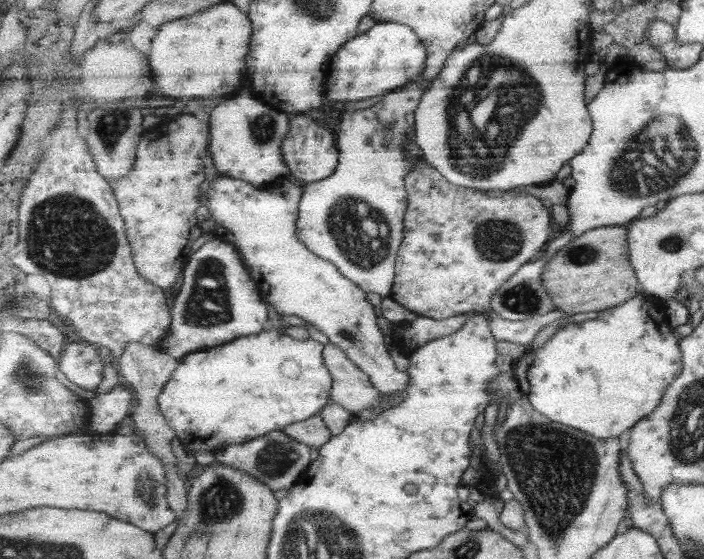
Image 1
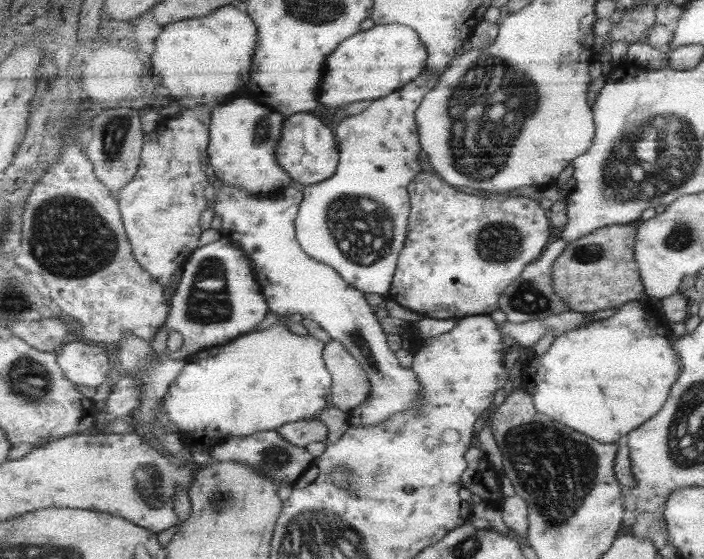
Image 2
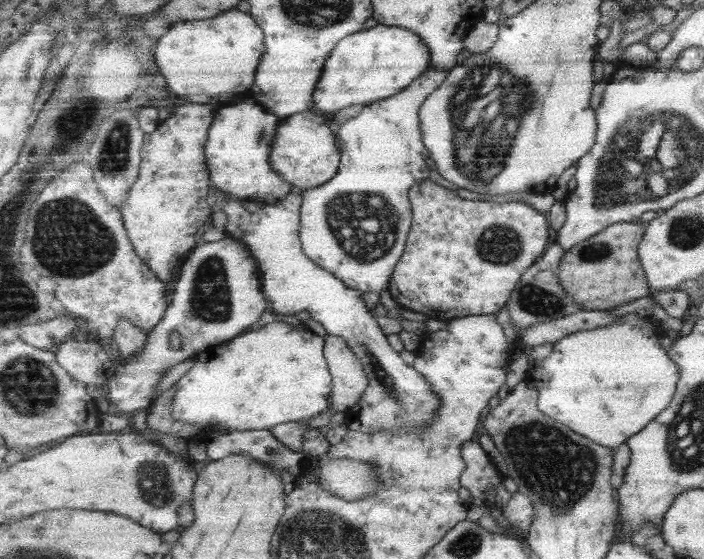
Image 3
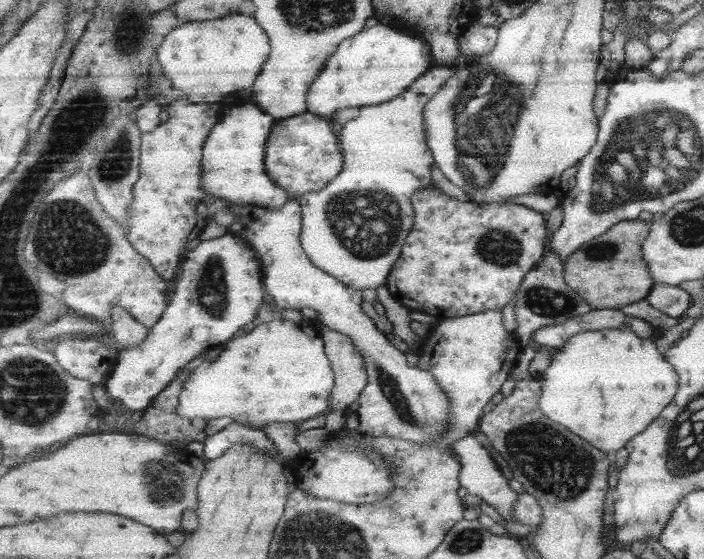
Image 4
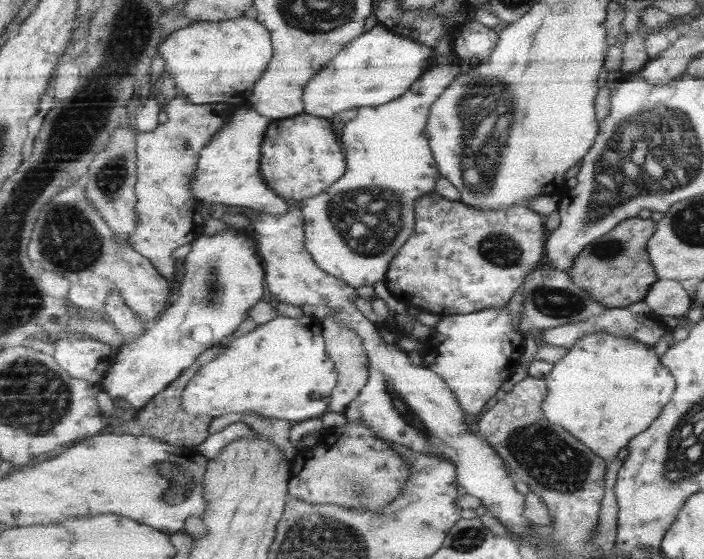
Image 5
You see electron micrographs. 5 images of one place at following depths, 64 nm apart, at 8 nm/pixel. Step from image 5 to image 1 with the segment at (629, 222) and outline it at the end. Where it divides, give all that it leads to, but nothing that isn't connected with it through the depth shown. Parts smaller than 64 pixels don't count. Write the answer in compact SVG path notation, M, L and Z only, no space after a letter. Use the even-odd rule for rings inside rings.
M602 226L587 231L557 249L545 265L542 283L553 298L555 311L569 315L598 312L636 296L639 282L628 252L628 231L623 226Z

